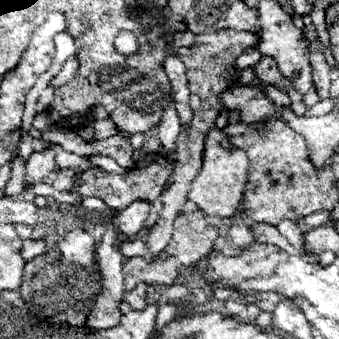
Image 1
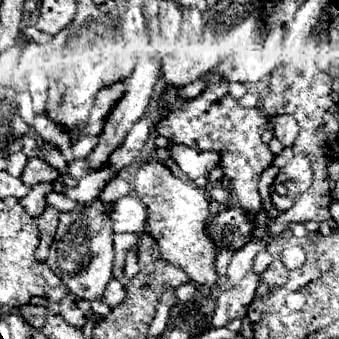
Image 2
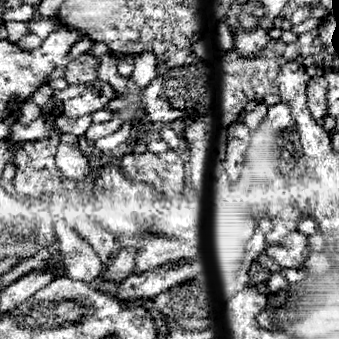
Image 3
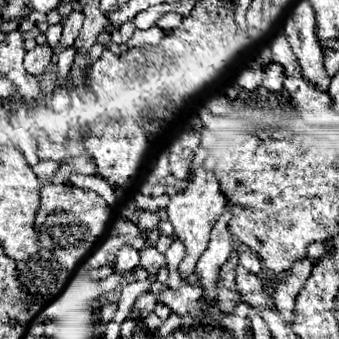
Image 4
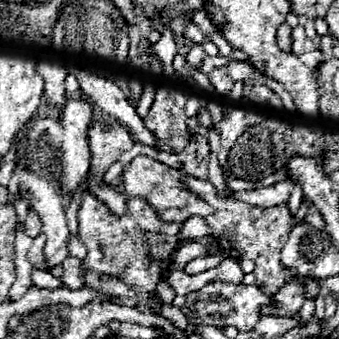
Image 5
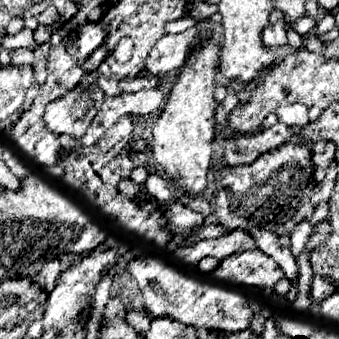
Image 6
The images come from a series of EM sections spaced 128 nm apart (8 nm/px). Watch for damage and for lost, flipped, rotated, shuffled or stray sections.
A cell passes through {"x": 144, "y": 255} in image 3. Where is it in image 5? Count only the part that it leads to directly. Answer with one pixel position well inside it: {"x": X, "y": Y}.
{"x": 77, "y": 115}

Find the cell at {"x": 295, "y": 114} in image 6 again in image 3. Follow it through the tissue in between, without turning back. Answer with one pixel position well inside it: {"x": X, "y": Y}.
{"x": 254, "y": 118}

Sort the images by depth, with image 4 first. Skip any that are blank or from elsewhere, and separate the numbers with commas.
4, 1, 5, 3, 2, 6

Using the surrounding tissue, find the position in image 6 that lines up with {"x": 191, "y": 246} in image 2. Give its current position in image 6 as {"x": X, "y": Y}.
{"x": 196, "y": 114}

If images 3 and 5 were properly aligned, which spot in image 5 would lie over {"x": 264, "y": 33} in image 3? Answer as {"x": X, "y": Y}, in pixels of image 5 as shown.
{"x": 318, "y": 268}

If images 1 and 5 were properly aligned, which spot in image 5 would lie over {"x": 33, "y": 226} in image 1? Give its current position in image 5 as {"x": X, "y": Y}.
{"x": 166, "y": 46}

